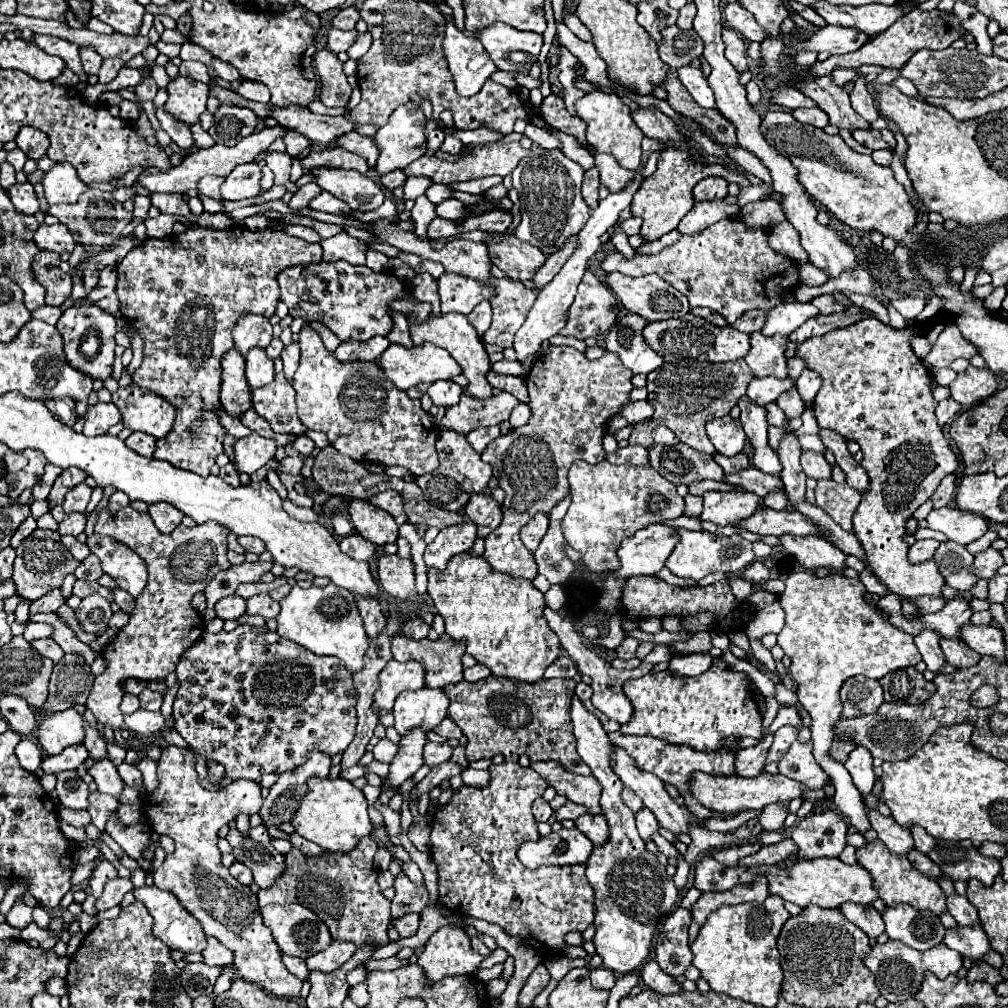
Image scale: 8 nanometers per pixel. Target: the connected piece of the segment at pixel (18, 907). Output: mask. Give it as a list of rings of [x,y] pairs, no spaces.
[[[17,900],[17,902],[13,904],[13,908],[5,914],[5,918],[7,918],[7,922],[9,922],[11,926],[17,926],[17,928],[25,928],[29,922],[33,922],[33,918],[31,918],[31,908],[29,908],[23,900]]]

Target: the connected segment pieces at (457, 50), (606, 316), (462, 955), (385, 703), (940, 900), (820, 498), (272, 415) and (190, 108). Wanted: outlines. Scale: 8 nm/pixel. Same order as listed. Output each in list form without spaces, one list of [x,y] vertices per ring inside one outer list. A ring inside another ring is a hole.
[[[447,22],[443,48],[457,92],[461,96],[477,94],[485,80],[497,70],[483,44],[477,38],[465,36],[453,22]]]
[[[589,270],[585,272],[579,292],[569,308],[569,316],[565,328],[561,328],[561,336],[573,336],[577,340],[599,338],[609,332],[617,322],[619,304],[615,294]]]
[[[457,926],[439,928],[427,940],[425,950],[417,960],[425,972],[427,984],[439,982],[445,976],[473,974],[481,962],[483,956],[471,950],[469,936],[465,936],[463,928]]]
[[[389,660],[389,664],[379,674],[381,686],[373,696],[373,710],[391,712],[395,698],[403,690],[417,690],[417,688],[425,686],[423,678],[425,678],[425,670],[421,664],[417,664],[417,662],[401,664],[401,662]]]
[[[879,840],[869,842],[867,846],[857,850],[857,862],[861,862],[861,866],[873,876],[875,886],[879,890],[881,900],[885,902],[885,906],[889,904],[909,904],[917,910],[929,910],[933,914],[941,914],[945,912],[945,892],[941,890],[941,886],[923,876],[919,870],[913,868],[913,864],[907,860],[907,856],[895,856],[889,852],[889,848],[885,848],[885,844],[881,844]]]
[[[821,480],[815,488],[817,506],[825,510],[843,530],[853,530],[853,514],[861,502],[861,494],[847,484]]]
[[[283,372],[275,374],[275,380],[265,388],[255,388],[251,392],[253,410],[267,418],[275,432],[293,432],[301,436],[307,428],[301,424],[295,406],[295,390]]]
[[[177,76],[167,86],[169,100],[165,110],[177,120],[193,126],[199,116],[205,112],[205,104],[209,98],[209,86],[185,76]]]

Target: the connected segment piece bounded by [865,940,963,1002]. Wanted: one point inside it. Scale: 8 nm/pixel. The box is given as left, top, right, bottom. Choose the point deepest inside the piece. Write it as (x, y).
(899, 969)

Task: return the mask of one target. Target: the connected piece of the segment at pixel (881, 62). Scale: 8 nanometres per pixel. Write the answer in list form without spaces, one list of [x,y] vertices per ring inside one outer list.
[[[911,8],[911,12],[907,12],[905,16],[901,16],[901,20],[897,20],[891,28],[887,28],[885,32],[877,34],[875,38],[871,38],[865,46],[861,46],[855,52],[849,54],[841,54],[841,56],[829,56],[823,62],[815,62],[811,64],[809,72],[815,78],[821,76],[829,76],[833,72],[833,68],[861,68],[863,64],[877,64],[877,66],[885,66],[885,68],[901,68],[917,50],[927,48],[927,50],[943,50],[949,48],[955,40],[961,40],[967,34],[967,30],[963,26],[957,26],[957,16],[955,14],[941,14],[939,10],[935,12],[921,12],[919,8]]]

